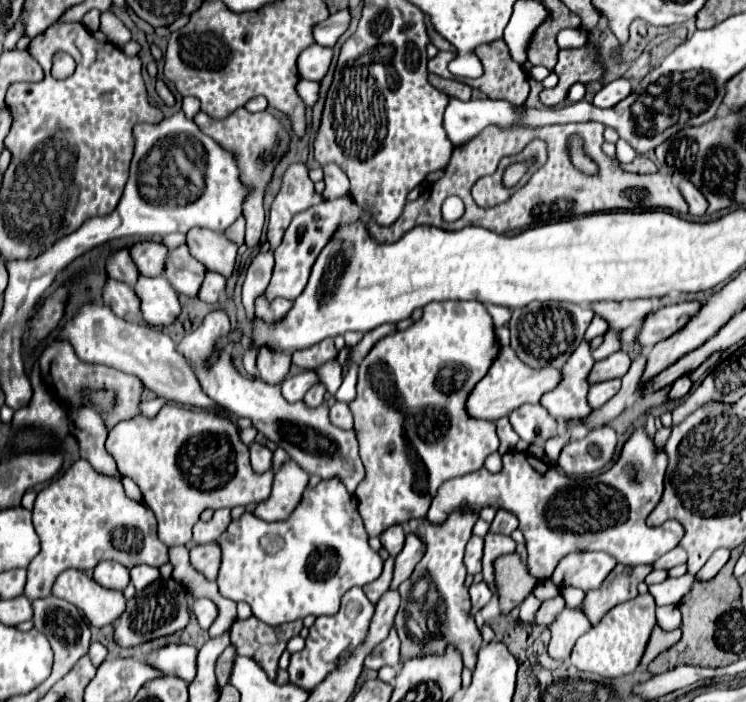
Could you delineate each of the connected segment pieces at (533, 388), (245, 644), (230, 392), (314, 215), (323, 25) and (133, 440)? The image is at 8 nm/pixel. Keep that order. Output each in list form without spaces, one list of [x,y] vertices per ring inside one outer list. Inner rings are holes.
[[[498,330],[498,340],[500,340],[500,356],[496,358],[496,362],[492,364],[488,374],[470,392],[468,402],[466,402],[468,414],[474,418],[498,420],[502,416],[508,416],[522,404],[538,404],[540,396],[544,392],[550,392],[552,388],[556,388],[556,384],[560,382],[560,376],[562,376],[562,370],[558,370],[554,366],[552,368],[528,368],[528,364],[524,364],[516,356],[516,352],[512,352],[504,330]]]
[[[252,616],[248,620],[236,620],[232,624],[230,642],[236,648],[236,654],[252,656],[274,682],[278,674],[278,660],[286,650],[288,640],[298,636],[300,630],[302,620],[280,626],[266,626]]]
[[[210,312],[202,326],[188,334],[180,344],[178,352],[192,362],[196,378],[202,390],[218,402],[222,408],[232,412],[238,418],[250,418],[254,428],[262,432],[268,440],[284,448],[296,464],[300,464],[308,474],[318,474],[320,478],[338,478],[344,482],[348,492],[354,492],[364,478],[364,466],[358,456],[358,440],[354,430],[340,430],[328,420],[328,406],[306,408],[304,402],[286,402],[280,394],[280,386],[264,384],[262,380],[242,376],[234,364],[228,350],[218,350],[218,342],[228,336],[230,320],[224,312]]]
[[[344,198],[344,200],[332,200],[332,202],[320,202],[314,208],[308,208],[306,212],[294,216],[292,224],[288,226],[282,244],[274,250],[274,258],[276,258],[276,266],[274,266],[274,274],[272,280],[264,292],[266,300],[274,300],[274,298],[290,298],[294,300],[296,296],[300,296],[300,292],[304,290],[312,264],[316,260],[316,256],[320,254],[320,250],[326,246],[326,242],[330,240],[330,236],[334,234],[334,230],[338,228],[340,222],[350,222],[362,218],[366,224],[370,222],[370,216],[352,200],[352,198]]]
[[[348,8],[330,14],[328,20],[320,22],[320,24],[314,28],[314,40],[316,40],[316,44],[332,48],[332,46],[336,44],[336,40],[348,30],[350,20],[352,20],[352,16],[350,16],[350,10],[348,10]]]
[[[162,406],[162,410],[154,418],[138,416],[134,420],[118,422],[106,440],[108,454],[116,460],[118,472],[122,476],[130,476],[142,490],[144,502],[152,508],[158,520],[158,538],[166,546],[188,544],[192,540],[192,526],[198,522],[200,514],[206,508],[234,508],[264,502],[270,496],[272,488],[272,472],[254,474],[250,466],[248,446],[240,442],[238,430],[232,422],[224,420],[206,410],[188,410],[182,406]]]

